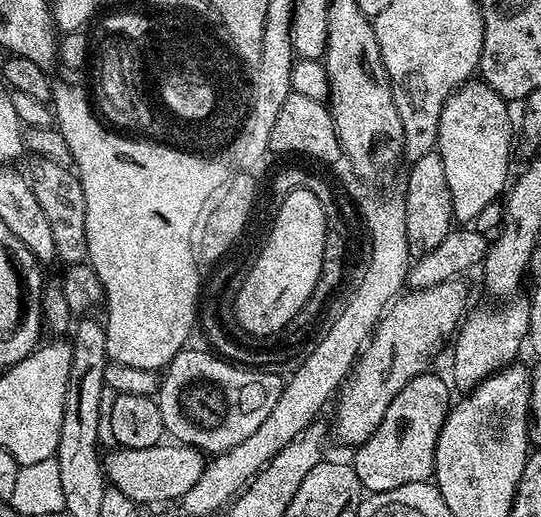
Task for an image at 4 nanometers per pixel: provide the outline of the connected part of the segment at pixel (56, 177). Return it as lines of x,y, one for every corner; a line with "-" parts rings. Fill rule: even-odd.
39,157
31,165
29,182
37,197
38,206
45,211
46,222
53,231
56,255
64,266
77,266
87,261
87,235
85,233
85,191
78,176
71,169
53,163
47,157

